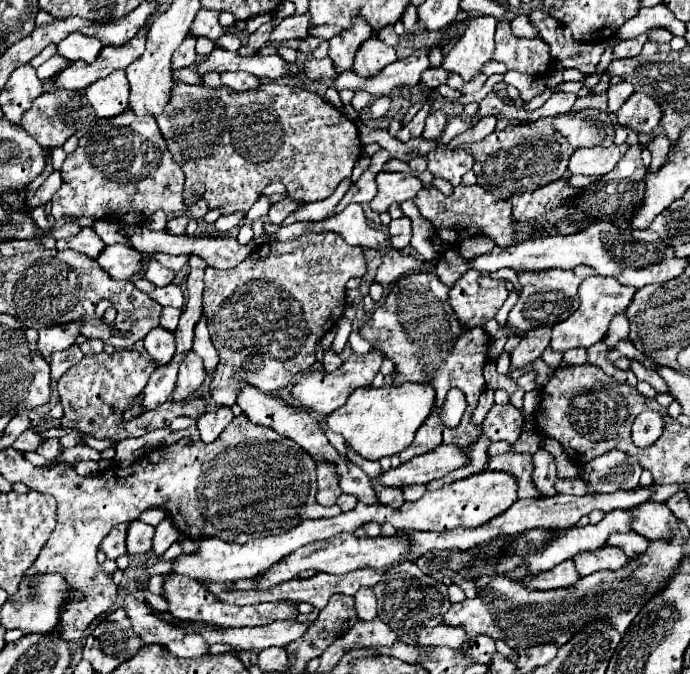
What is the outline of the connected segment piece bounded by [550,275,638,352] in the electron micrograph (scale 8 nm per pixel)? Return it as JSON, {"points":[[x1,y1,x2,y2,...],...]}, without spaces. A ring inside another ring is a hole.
{"points":[[602,275,588,277,580,285,580,301,582,303,580,303,578,311,574,311,566,321,554,325,550,347,554,351,565,352,566,349,572,349,572,347,586,347,588,349,590,345,602,341,612,317,626,313,626,307,630,305,636,291,638,291,636,287,626,287,626,285,618,283,614,277,602,277]]}

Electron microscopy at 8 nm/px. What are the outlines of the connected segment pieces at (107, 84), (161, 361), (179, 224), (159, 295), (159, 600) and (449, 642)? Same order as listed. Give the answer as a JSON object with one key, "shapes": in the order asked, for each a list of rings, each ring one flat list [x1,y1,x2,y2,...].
{"shapes":[[[114,71,86,89,86,101,100,117,114,117,128,109,128,79,124,71]],[[156,327,144,337,144,347,158,365,166,365,176,351,174,335,162,327]],[[182,215,182,217,176,217,172,221,168,221,168,231,174,233,174,235,186,235,186,225,188,225,188,219]],[[166,285,166,287,158,287,150,293,150,297,162,305,162,307,178,307,182,309,184,307,184,295,182,295,182,289,178,285]],[[145,587,144,597,146,597,146,603,150,605,150,607,154,607,154,609,160,609,160,611,166,611,168,609,168,603,166,603,166,599,162,597,162,595,154,595,154,593,150,593,148,589]],[[438,625,434,629,422,629,416,637,416,643,420,647,428,647,428,645,446,645,452,649,458,649,460,643,464,643,464,631,462,627,448,627,448,625]]]}

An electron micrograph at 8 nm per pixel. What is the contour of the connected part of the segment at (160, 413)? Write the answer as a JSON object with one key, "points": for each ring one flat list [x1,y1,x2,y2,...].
{"points":[[132,349,116,351,112,355,98,353,98,355,84,357,80,363,70,367,58,379,60,403,66,411,62,417,62,427,86,431,88,435,94,435,96,439,122,441,128,437,140,437,152,429,164,429,178,415,190,415,198,419,204,413,204,405,206,405,204,397,196,397,196,399,180,401,180,403,164,403,162,407,154,411,146,411,134,421,128,421,126,425,122,425,122,411,126,409,128,403,132,403,140,395,140,391,146,387,156,367,158,365,154,361,144,359,138,351,132,351]]}

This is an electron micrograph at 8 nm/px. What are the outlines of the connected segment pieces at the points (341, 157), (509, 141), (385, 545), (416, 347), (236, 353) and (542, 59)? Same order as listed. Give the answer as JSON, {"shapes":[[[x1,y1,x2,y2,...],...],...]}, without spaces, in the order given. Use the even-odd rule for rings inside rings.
{"shapes":[[[262,83,254,91,232,91,230,87,206,85,172,85,172,99,164,113,156,117,174,161,186,175,186,189,196,181,204,181,210,209,222,209,224,215,248,211,272,181,282,181,292,199,322,201,334,193,344,177,350,177,352,167,360,159,358,127,340,109,332,107,318,93,284,83]],[[538,119,528,125,508,125,504,131,494,131,486,139,472,143,470,153,474,157,474,173,478,177,478,185,486,191,500,191,502,199,510,199,512,195,534,191,554,179,568,169,568,159,576,151,562,133,552,127,552,119]],[[336,535,334,539,324,539,324,541,314,541,314,543,308,543,300,549,296,549,294,553,286,555,286,559,282,559,282,563,276,563,274,567,270,567,270,571,266,571,264,575,258,575,258,583,254,589,270,589,270,587,276,587,284,581,290,581,290,579,298,579,298,573,302,571,308,571,308,569,314,569,316,573,332,573,332,575,344,575,348,571,356,571,356,569,362,569,362,567,374,567,374,569,380,569,380,567,386,567,386,565,392,565,400,559,400,555,404,555,408,551,408,539,406,537,376,537,376,539,370,539,370,537,354,537,354,535]],[[412,273,404,279,398,279,384,305,378,307,370,317,368,325,360,329,360,335,374,349,380,349,388,359,396,363,398,373,394,375,394,383,416,381,416,383,430,383,436,389,434,413,418,429,412,445,400,453,400,459,408,461,410,457,422,455,446,443,458,445,464,453,468,453,474,437,480,435,480,425,472,423,472,413,478,405,480,393,486,387,482,369,488,361,490,339,482,327,462,331,448,303,448,285,444,285,436,273],[454,387,466,395,468,407,458,427,446,427,440,421,440,411,444,407,446,393]],[[306,231,304,235,300,235,296,239,290,239,290,241,284,241,284,243,280,243,280,241,278,243,264,243,262,247,256,249,256,253,252,253,250,257,246,257,234,269,218,271,218,269,208,267,206,275,204,275,204,283,206,283,206,291,204,291,204,315,206,315,206,321,208,321,208,331,210,331,212,343,214,343,214,347,220,353,220,365,216,369,216,377,210,381,210,397,212,397,212,401,218,403,218,405,232,407,236,403,238,391,242,389,242,383,258,387,262,393,274,393,274,391,290,385,290,381,296,375,306,373,316,363,316,343,330,329,334,329,334,325,338,323,338,319,342,317,342,313,346,309,346,283,352,277,356,277,356,275,364,275,364,271,366,271,366,255,364,255,362,247,350,247,340,235,334,235,334,233,312,233,312,231]],[[510,19,496,27,496,53,494,59,512,71,528,75,544,75,550,67,550,47,538,39,518,39,510,31]]]}

